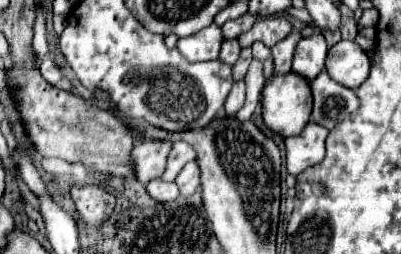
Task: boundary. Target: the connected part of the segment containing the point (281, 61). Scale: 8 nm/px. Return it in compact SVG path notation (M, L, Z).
M292 31L286 39L278 41L272 47L272 55L274 55L274 75L282 75L282 73L290 73L292 71L292 57L294 57L296 43L300 39L302 39L300 31Z

